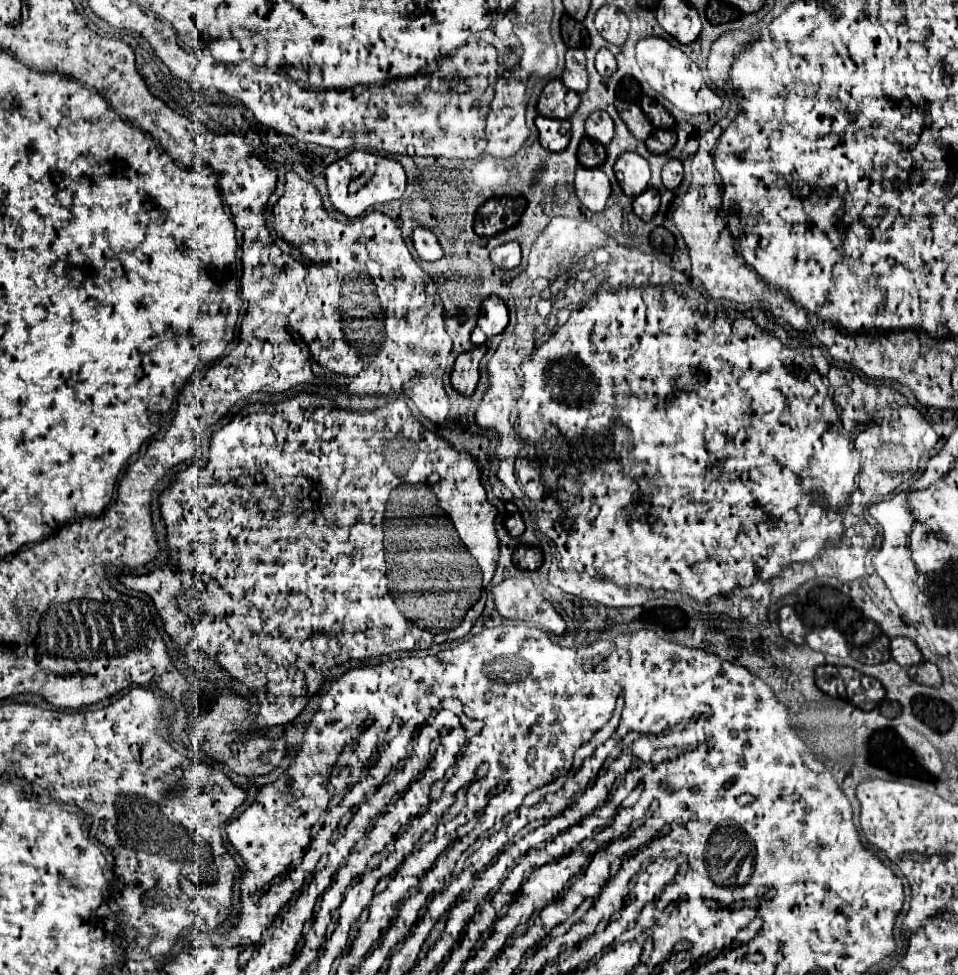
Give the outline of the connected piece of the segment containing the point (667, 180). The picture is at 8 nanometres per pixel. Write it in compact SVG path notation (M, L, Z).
M670 158L664 166L662 166L662 182L666 188L676 188L682 182L682 162Z

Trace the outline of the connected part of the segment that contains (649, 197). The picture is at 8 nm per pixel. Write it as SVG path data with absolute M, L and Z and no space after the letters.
M648 186L648 190L644 190L640 196L636 196L632 204L634 214L640 216L644 222L652 220L652 216L658 212L658 206L660 206L660 194L652 186Z

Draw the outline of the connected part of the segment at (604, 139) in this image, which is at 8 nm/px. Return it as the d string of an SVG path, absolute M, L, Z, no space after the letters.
M594 110L586 118L586 134L602 144L608 144L614 136L614 122L604 110Z

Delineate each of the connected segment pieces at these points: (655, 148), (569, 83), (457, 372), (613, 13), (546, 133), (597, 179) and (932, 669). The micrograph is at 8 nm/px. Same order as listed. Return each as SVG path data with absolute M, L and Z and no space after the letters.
M656 128L656 130L652 130L652 134L646 138L646 148L648 148L652 154L664 154L664 152L668 152L674 144L676 144L676 132L674 132L674 130Z
M570 48L566 52L566 68L562 74L562 82L566 88L570 88L578 94L586 90L586 86L588 86L586 58L584 58L584 52L580 48Z
M486 344L482 346L474 346L472 350L460 354L456 358L454 370L452 370L452 386L454 390L458 390L464 396L472 396L476 390L476 384L480 380L480 360L486 354Z
M606 4L602 6L598 12L596 12L596 30L602 34L604 40L608 40L610 44L616 44L616 46L622 46L628 38L628 28L630 28L630 22L626 18L626 14L612 6L612 4Z
M536 118L540 144L550 152L562 152L570 142L570 122L554 118Z
M586 166L576 168L574 188L580 202L592 212L602 212L612 192L608 176L600 168L586 168Z
M922 662L922 664L910 666L908 674L910 674L910 678L914 678L914 682L926 684L926 686L940 686L942 684L940 670L932 662Z

